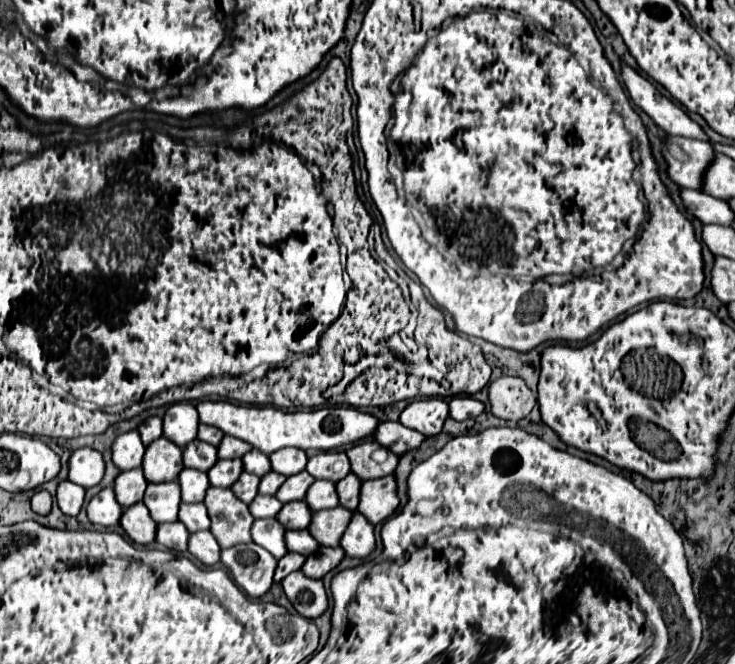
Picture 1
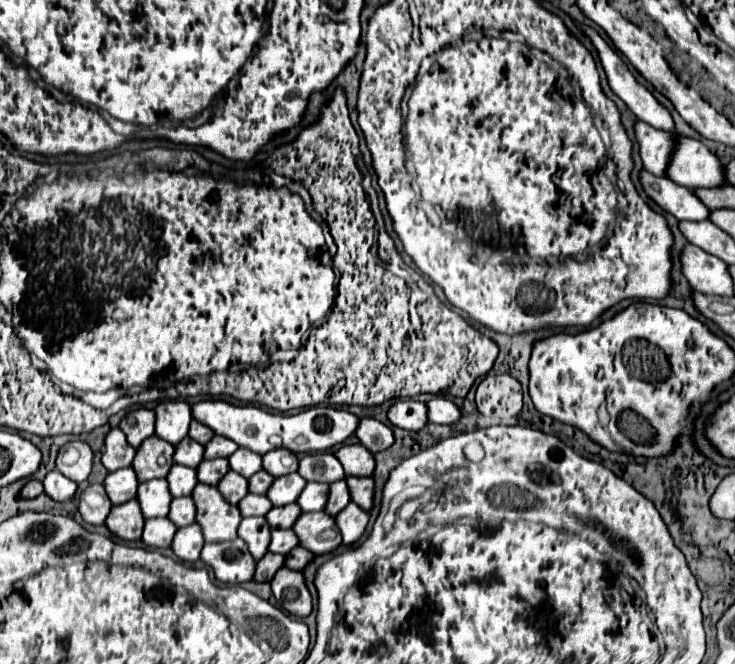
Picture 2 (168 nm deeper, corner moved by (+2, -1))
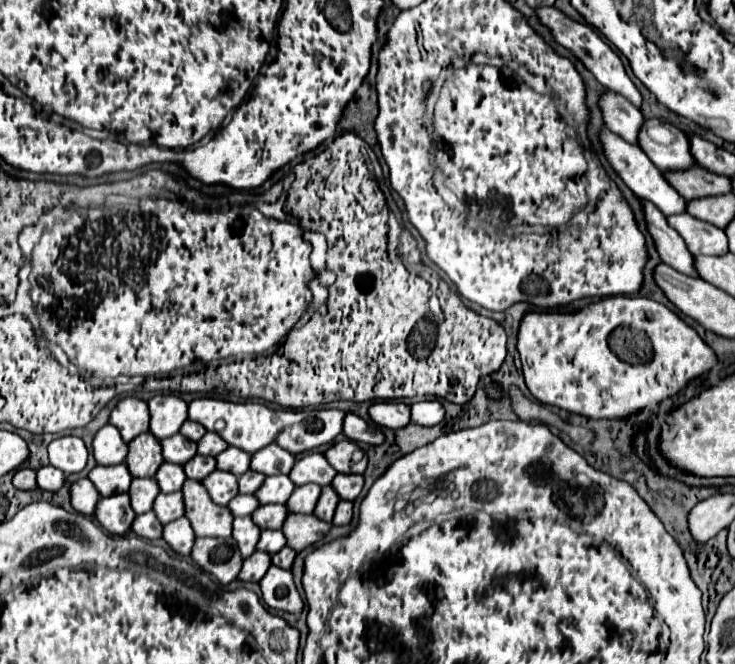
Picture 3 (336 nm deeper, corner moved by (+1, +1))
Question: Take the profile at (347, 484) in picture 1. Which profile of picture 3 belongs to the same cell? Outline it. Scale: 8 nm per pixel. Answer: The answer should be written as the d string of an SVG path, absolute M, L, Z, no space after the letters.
M325 486L313 514L315 514L317 518L325 520L325 522L331 522L331 518L333 518L333 514L335 514L335 508L337 508L337 502L339 502L339 500L341 500L341 498L339 498L337 492L333 490L333 486Z

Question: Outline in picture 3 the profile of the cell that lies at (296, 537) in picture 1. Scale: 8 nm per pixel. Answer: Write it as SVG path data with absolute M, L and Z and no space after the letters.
M263 530L257 550L263 550L267 554L277 554L277 550L281 550L287 544L287 538L281 530Z

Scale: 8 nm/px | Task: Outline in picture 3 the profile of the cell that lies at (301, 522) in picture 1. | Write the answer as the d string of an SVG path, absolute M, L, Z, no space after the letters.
M267 504L267 506L259 506L257 512L253 512L253 520L255 524L259 524L259 528L273 528L279 530L287 518L289 510L283 504Z

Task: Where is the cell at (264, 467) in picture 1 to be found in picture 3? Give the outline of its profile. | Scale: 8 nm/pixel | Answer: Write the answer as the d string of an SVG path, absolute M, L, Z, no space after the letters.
M229 446L225 452L217 456L217 468L225 472L233 472L237 476L245 474L251 466L251 454L245 450L239 450L235 446Z

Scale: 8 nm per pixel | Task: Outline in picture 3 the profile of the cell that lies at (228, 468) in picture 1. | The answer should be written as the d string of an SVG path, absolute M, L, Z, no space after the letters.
M195 456L193 460L189 460L185 466L185 474L187 478L193 478L193 480L205 480L215 468L217 468L217 460L211 458L211 456Z

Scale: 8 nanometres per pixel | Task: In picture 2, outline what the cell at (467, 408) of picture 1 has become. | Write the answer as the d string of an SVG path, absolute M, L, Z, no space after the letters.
M442 396L432 398L426 406L428 406L428 420L434 424L454 424L460 418L460 410Z

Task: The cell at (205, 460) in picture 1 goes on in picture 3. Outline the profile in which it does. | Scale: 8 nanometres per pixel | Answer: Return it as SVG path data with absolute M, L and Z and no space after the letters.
M175 434L171 438L165 438L161 442L163 446L163 458L165 462L173 462L173 464L185 464L189 462L195 454L197 454L197 444L181 434Z

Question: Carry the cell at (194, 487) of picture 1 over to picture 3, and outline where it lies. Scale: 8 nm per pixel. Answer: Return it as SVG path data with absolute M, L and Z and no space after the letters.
M165 462L165 464L161 464L161 468L159 468L159 472L157 472L157 482L159 482L159 488L161 488L161 492L179 492L181 488L183 488L183 484L185 484L185 480L187 480L187 476L185 476L185 470L181 468L181 466L177 466L177 464L169 464L169 462Z

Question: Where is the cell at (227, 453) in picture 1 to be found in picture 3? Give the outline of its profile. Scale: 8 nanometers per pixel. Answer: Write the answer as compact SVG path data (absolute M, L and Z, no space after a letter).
M207 432L199 442L197 442L197 454L201 456L217 456L221 454L225 448L229 448L229 444L215 432Z

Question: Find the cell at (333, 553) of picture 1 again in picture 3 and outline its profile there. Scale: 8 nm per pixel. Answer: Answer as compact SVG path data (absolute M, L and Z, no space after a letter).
M285 546L281 552L277 552L277 554L273 556L273 564L275 564L275 566L279 566L279 568L289 570L289 568L293 566L295 556L297 556L297 552L295 552L295 550L291 550L289 546Z

